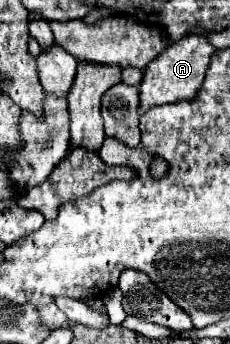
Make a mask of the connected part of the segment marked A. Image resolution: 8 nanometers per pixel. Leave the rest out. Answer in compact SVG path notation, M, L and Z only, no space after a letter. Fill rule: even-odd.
M186 36L180 42L172 42L160 56L156 56L156 60L152 60L152 64L148 64L148 68L144 68L140 84L140 114L154 106L196 98L196 92L202 86L212 54L214 50L210 42L206 42L206 38L200 36Z

